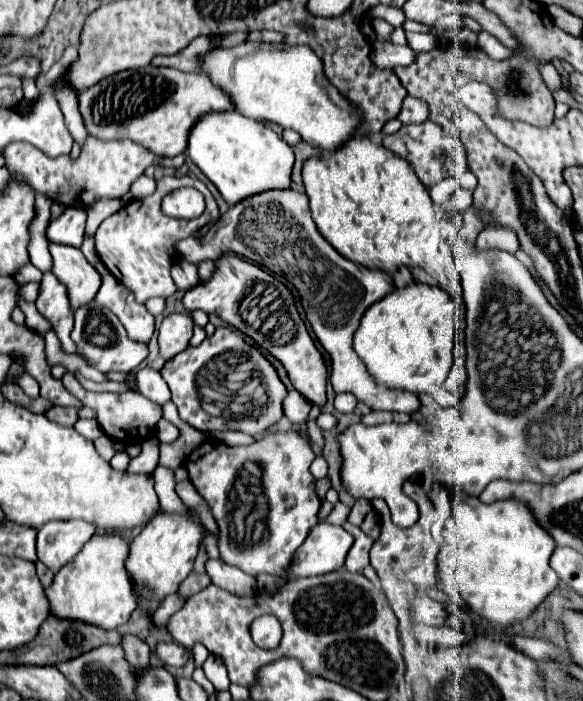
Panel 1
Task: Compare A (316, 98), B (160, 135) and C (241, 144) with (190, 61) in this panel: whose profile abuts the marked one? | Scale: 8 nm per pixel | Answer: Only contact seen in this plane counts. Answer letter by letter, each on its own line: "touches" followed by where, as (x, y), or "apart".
A: touches (201, 56)
B: touches (173, 67)
C: apart

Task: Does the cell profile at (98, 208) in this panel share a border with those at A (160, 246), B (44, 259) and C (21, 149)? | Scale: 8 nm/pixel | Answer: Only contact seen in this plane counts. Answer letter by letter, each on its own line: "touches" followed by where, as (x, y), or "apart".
A: touches (107, 217)
B: apart
C: touches (103, 197)

